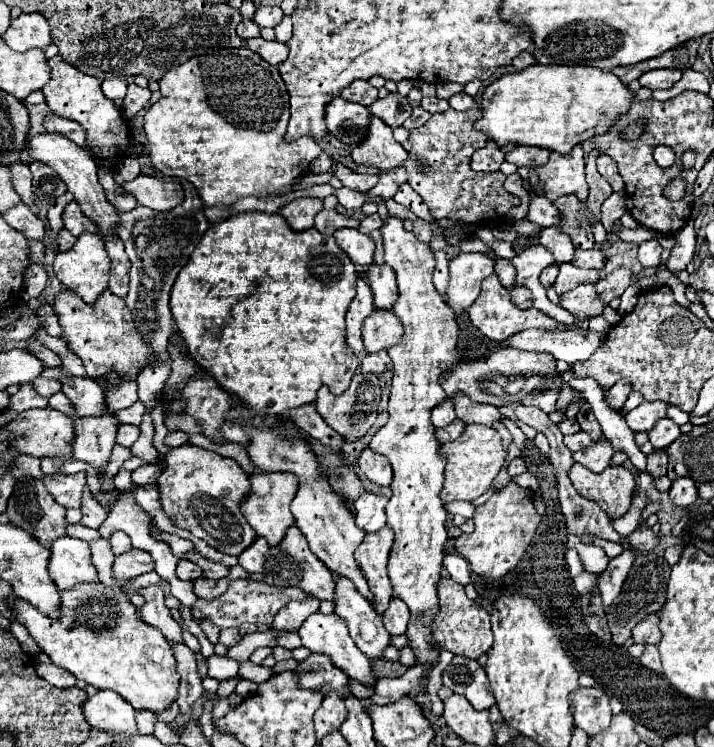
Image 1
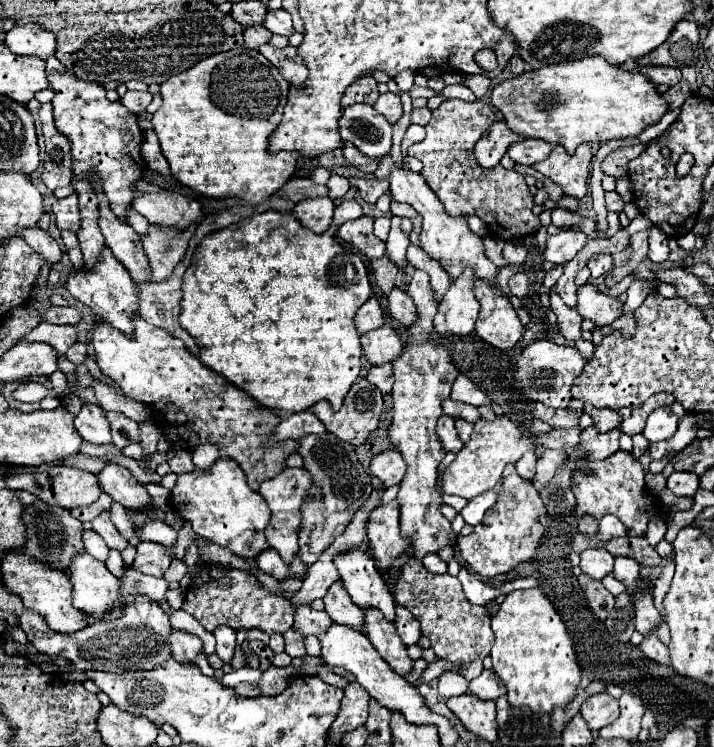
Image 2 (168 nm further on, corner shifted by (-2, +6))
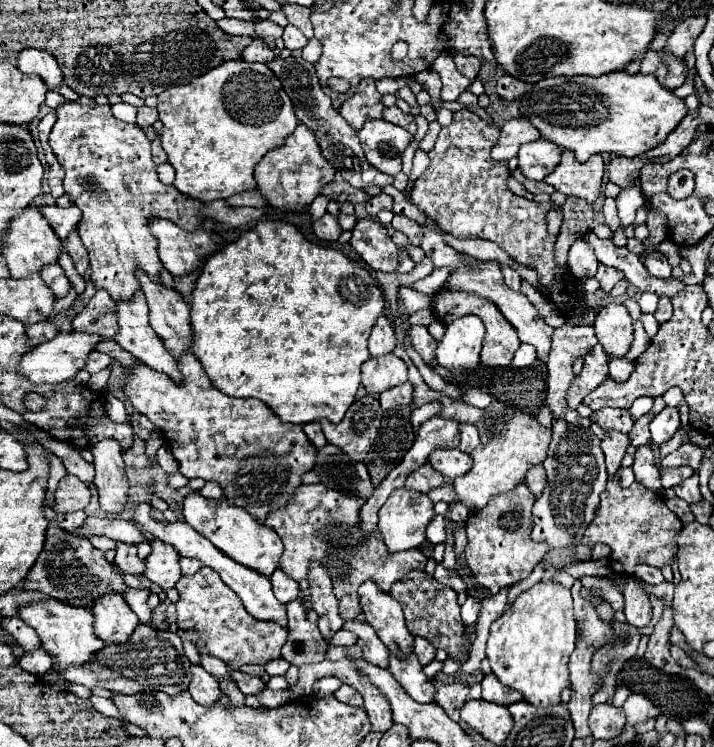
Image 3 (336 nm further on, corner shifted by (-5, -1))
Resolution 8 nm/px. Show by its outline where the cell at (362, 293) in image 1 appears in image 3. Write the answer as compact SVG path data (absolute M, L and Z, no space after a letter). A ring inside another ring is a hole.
M378 316L368 340L368 350L372 356L388 354L394 350L394 328L386 316Z

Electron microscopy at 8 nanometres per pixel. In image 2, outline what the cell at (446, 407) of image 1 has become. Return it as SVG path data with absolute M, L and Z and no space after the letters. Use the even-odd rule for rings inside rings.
M439 417L439 423L437 423L437 437L441 441L441 447L445 451L461 451L463 449L463 441L459 439L457 431L455 431L455 421L451 421L451 417Z

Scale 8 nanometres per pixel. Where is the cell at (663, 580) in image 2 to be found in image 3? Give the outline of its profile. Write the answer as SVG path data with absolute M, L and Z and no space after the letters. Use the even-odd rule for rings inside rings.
M664 606L662 618L658 620L658 624L654 626L654 632L650 634L650 642L646 648L644 658L654 666L660 668L664 672L676 672L680 674L682 668L678 662L674 662L674 658L670 656L670 632L672 632L674 620L672 620L672 606Z

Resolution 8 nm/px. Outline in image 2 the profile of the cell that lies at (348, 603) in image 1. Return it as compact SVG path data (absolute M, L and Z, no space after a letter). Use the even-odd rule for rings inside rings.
M365 609L365 621L371 645L391 665L391 669L403 677L411 673L413 659L407 655L407 647L399 639L395 625L389 623L383 613L379 613L379 609Z

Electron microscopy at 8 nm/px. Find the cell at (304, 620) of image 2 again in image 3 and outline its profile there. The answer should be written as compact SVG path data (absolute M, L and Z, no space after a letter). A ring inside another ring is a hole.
M338 630L334 636L328 638L328 644L338 644L338 646L352 646L356 644L356 634L348 630Z

